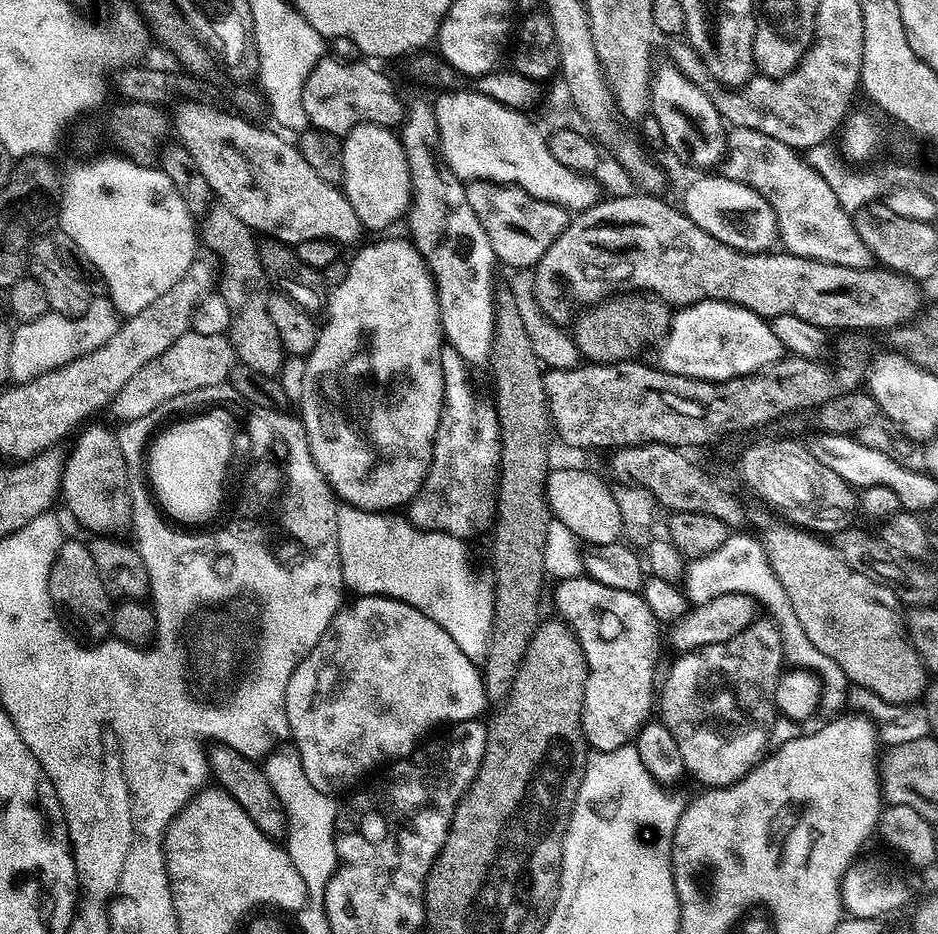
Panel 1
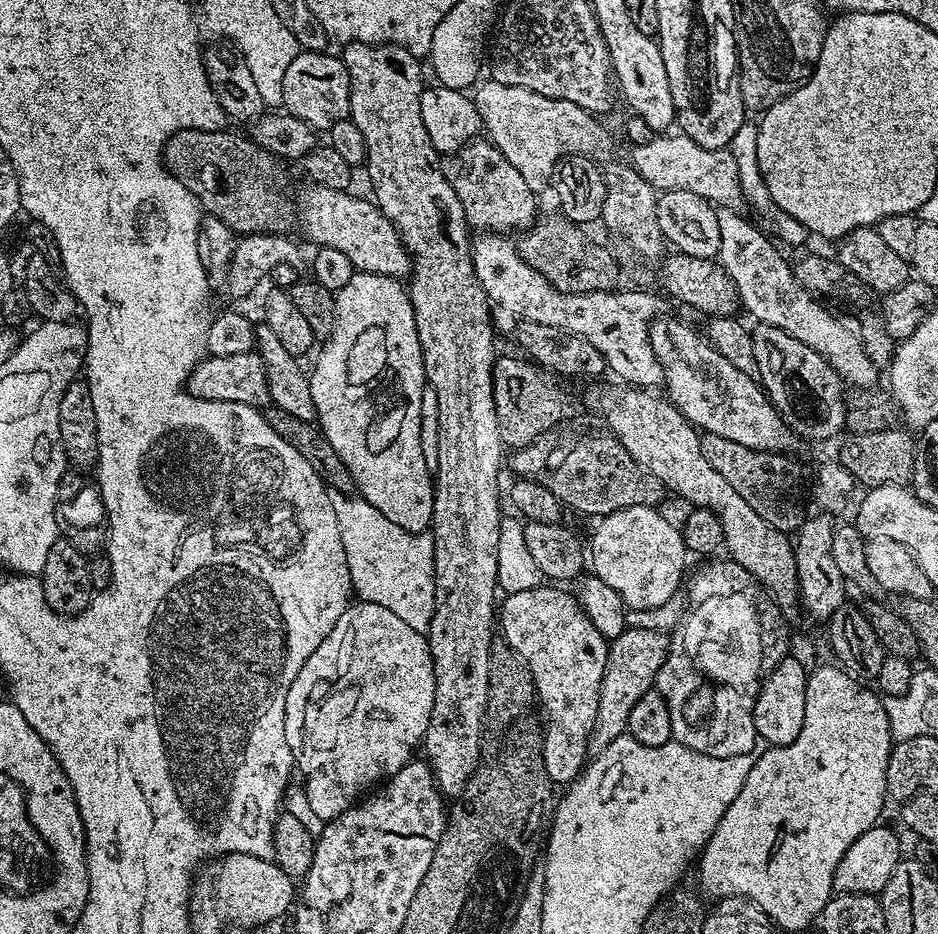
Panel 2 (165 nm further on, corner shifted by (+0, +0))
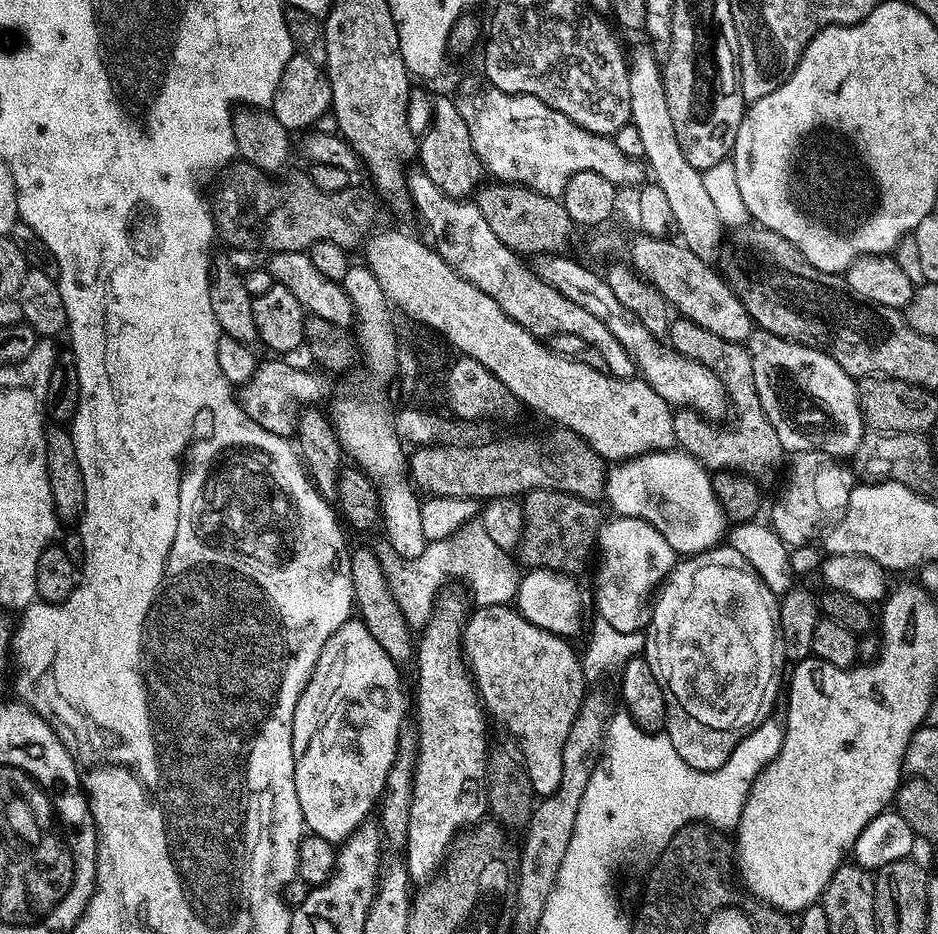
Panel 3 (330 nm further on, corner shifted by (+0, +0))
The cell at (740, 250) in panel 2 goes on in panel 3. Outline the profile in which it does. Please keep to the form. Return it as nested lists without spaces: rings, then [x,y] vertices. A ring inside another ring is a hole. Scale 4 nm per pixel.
[[[648,42],[636,44],[627,49],[627,65],[630,82],[631,123],[638,130],[642,140],[643,159],[651,179],[666,194],[670,204],[670,214],[675,231],[680,231],[679,239],[691,252],[707,257],[708,248],[715,249],[722,240],[722,225],[703,186],[701,171],[690,166],[682,156],[675,138],[674,127],[670,122],[670,108],[666,106],[666,90],[660,77],[661,63],[656,61],[652,46]]]

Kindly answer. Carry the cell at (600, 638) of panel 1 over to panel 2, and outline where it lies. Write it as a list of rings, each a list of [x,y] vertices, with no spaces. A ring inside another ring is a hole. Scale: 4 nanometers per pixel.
[[[560,586],[544,587],[507,593],[498,604],[498,632],[503,642],[527,665],[535,688],[535,699],[544,711],[544,720],[548,723],[548,729],[542,735],[546,774],[553,785],[567,786],[580,775],[590,752],[588,736],[598,711],[599,687],[606,670],[609,641],[595,628],[571,591],[563,592]]]

